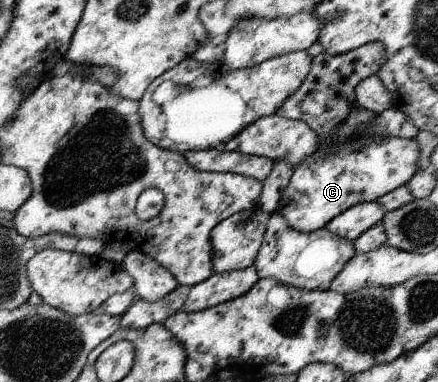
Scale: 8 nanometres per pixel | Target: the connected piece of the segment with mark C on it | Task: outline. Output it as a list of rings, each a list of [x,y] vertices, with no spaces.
[[[357,107],[340,127],[322,135],[322,153],[318,153],[318,157],[310,157],[310,161],[294,167],[278,209],[293,229],[310,233],[324,228],[355,205],[380,200],[394,189],[406,186],[421,170],[417,165],[420,150],[415,139],[382,137],[360,149],[354,147],[362,137],[362,129],[366,129],[376,115],[374,111]]]

